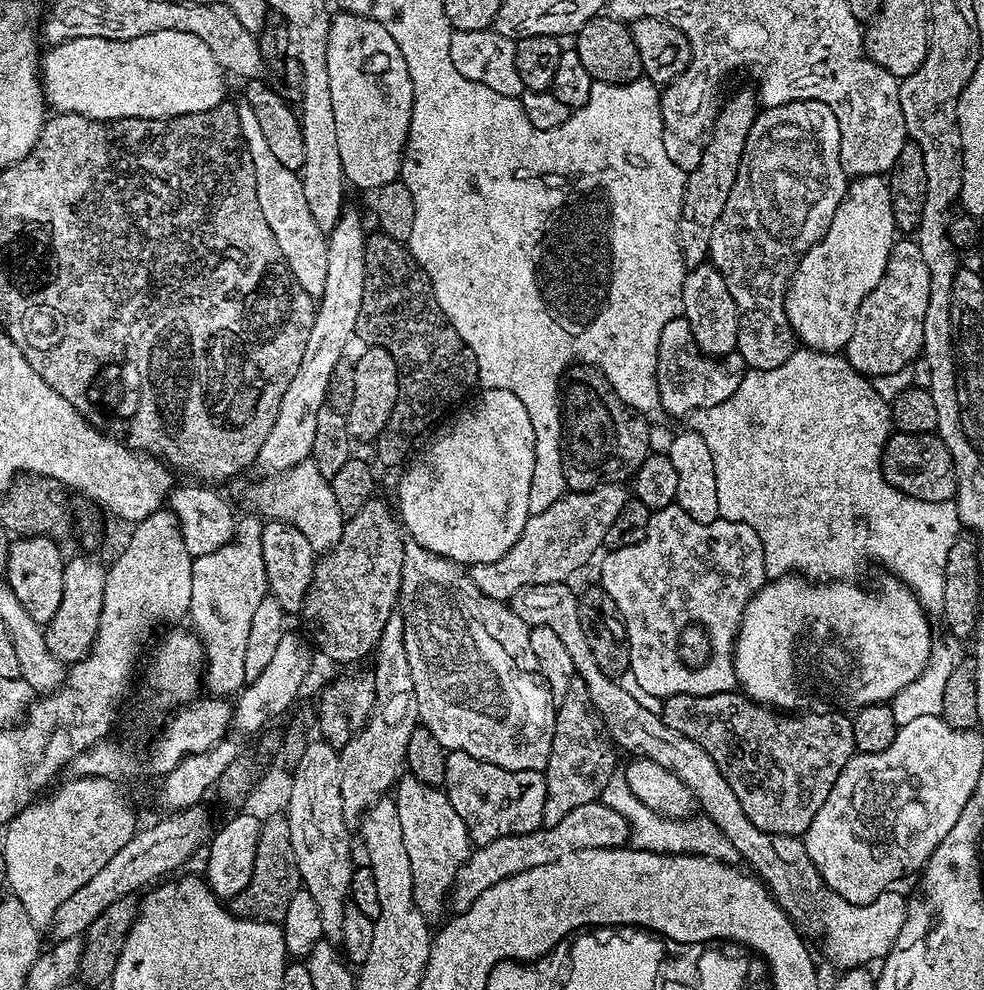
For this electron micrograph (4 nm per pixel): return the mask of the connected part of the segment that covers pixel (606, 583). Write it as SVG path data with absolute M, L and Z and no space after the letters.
M673 506L663 508L652 514L650 526L646 530L646 538L634 546L622 546L621 548L611 549L607 553L608 557L600 564L599 587L614 598L614 606L619 619L623 620L628 635L628 649L630 650L630 669L631 679L634 679L641 686L642 690L650 695L663 698L674 694L692 694L694 696L709 696L710 694L722 694L723 692L733 691L737 687L736 683L736 635L740 629L740 623L744 617L744 611L748 605L748 600L754 598L758 589L763 588L766 583L766 573L764 567L764 551L762 542L754 530L745 524L735 524L729 520L715 520L709 524L694 522L690 514L686 514L679 508Z

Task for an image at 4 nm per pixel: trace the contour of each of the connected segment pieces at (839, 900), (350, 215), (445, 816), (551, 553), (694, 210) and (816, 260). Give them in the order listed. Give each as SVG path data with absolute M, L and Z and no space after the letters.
M896 890L883 892L869 904L851 904L846 898L825 895L820 908L820 928L824 931L824 952L840 970L868 966L871 960L880 960L896 944L904 928L908 908Z
M352 206L345 207L338 222L332 227L332 231L327 233L326 239L328 241L326 290L318 298L314 330L310 330L310 338L306 342L306 354L302 354L302 366L298 366L298 374L294 374L294 382L290 382L286 394L282 394L282 406L278 406L278 418L274 418L274 426L270 429L270 435L266 437L266 442L262 442L262 450L258 457L259 467L264 467L263 471L268 474L282 473L287 468L298 466L311 457L314 446L314 429L318 423L318 410L326 407L324 403L326 382L330 382L330 373L345 355L344 347L347 346L348 339L353 339L358 310L362 310L362 286L366 274L364 265L366 231L364 232L364 224L360 221L359 210Z
M404 774L395 782L394 799L398 806L398 822L402 825L406 854L410 858L414 902L418 910L422 910L425 920L435 922L443 914L444 908L446 912L454 878L472 855L474 845L468 836L466 822L462 822L462 818L458 818L458 810L450 806L450 798L443 787L423 784L416 776Z
M603 484L589 492L565 491L554 506L529 515L526 526L502 558L494 562L471 565L473 582L495 600L511 601L518 589L531 584L559 584L567 581L596 551L604 548L606 530L618 518L622 506L630 499L630 492L624 484Z
M755 91L736 92L732 100L725 99L704 143L702 162L698 162L698 166L687 173L682 210L678 218L678 242L685 269L696 268L709 259L710 237L714 235L718 218L722 218L722 210L726 210L726 198L730 198L730 190L734 190L738 166L742 166L742 154L746 150L746 138L757 115L758 96Z
M858 176L849 183L848 189L844 191L842 202L838 206L838 210L834 214L834 218L830 222L830 226L826 230L826 234L813 248L810 249L800 260L800 264L796 267L796 272L792 276L792 281L788 283L788 293L784 299L786 306L786 318L790 322L790 326L796 332L796 339L803 347L813 348L815 352L840 352L847 349L850 342L850 334L854 334L854 318L858 314L858 306L862 306L862 302L866 298L866 294L870 294L870 290L874 290L874 286L878 286L878 282L882 282L882 274L886 270L886 262L890 258L890 250L898 239L898 229L894 222L894 210L890 206L890 190L888 189L888 181L884 176Z

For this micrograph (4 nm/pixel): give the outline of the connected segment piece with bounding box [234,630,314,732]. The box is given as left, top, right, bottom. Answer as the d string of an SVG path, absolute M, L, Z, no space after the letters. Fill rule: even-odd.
M292 630L285 631L282 642L278 642L273 658L266 665L266 670L262 670L258 678L245 683L235 697L235 721L238 724L240 722L246 731L256 732L259 728L266 727L271 720L278 719L280 715L283 717L296 703L299 686L306 675L306 670L309 669L313 649L307 635L299 636Z

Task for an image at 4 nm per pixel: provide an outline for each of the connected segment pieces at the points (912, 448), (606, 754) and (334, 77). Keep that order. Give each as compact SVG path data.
M894 432L889 436L883 450L881 464L888 484L894 485L907 496L924 502L953 501L957 492L956 467L946 444L937 433L908 435L905 432Z
M573 676L565 697L556 706L554 742L550 742L550 758L543 770L548 795L543 827L558 826L570 810L600 800L603 788L617 771L616 755L618 749L590 698L590 690L586 690L586 682L580 676Z
M337 11L332 16L330 26L330 42L326 46L326 71L330 74L330 99L334 105L334 131L338 134L338 154L342 158L344 179L349 185L356 188L375 190L394 182L400 175L400 164L404 161L404 147L408 145L408 131L412 117L412 83L410 70L406 66L406 58L402 58L402 50L398 50L398 42L390 38L390 30L368 16L355 16L349 12Z

